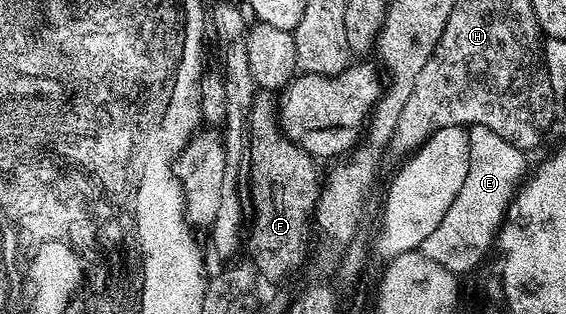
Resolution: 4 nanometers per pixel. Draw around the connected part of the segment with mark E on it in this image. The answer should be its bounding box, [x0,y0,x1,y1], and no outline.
[446,124,526,226]

